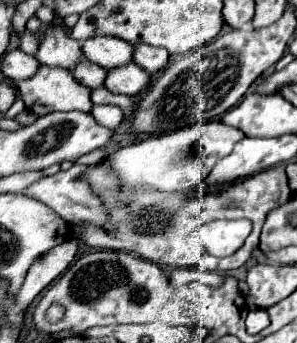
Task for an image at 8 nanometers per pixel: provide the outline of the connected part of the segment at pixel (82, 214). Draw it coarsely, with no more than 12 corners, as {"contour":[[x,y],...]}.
{"contour":[[88,165],[32,183],[24,193],[68,223],[110,221],[84,177]]}

